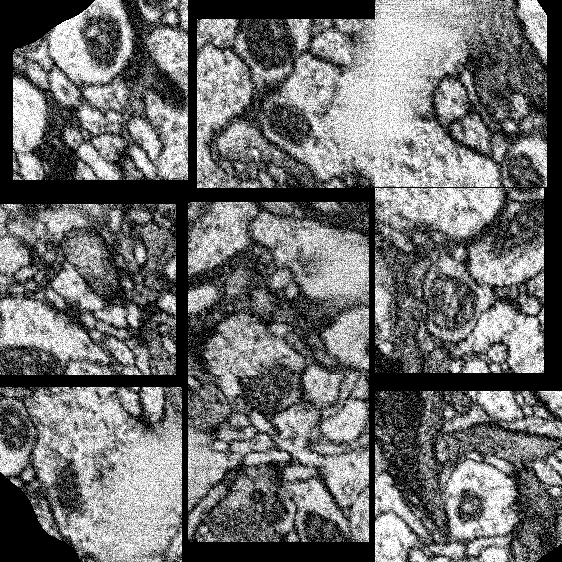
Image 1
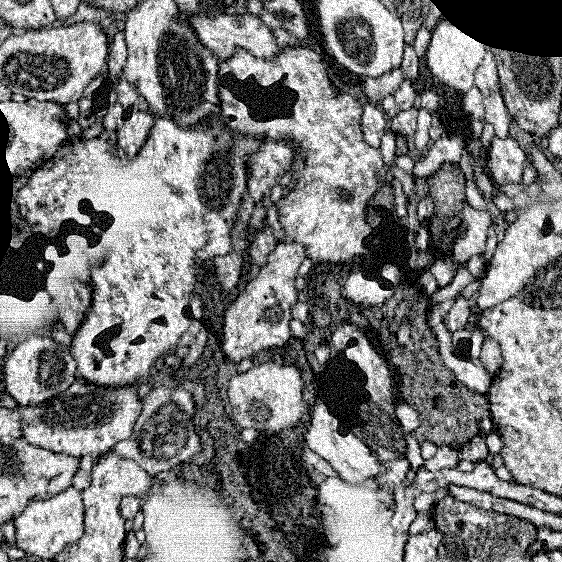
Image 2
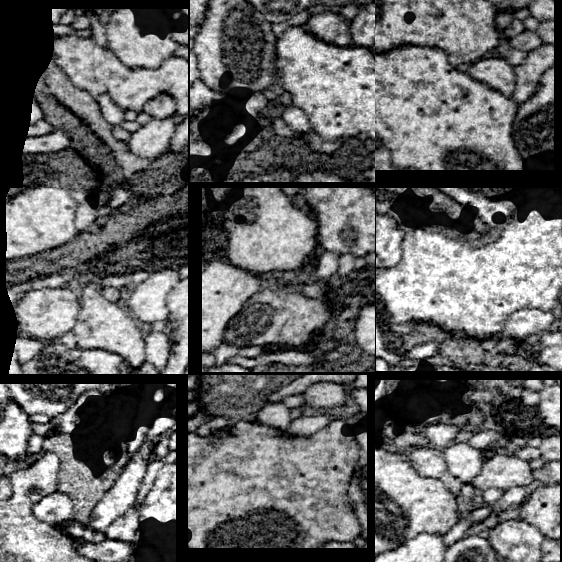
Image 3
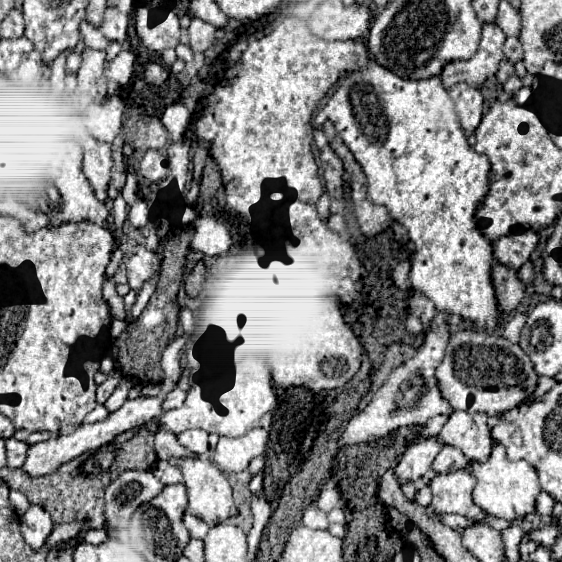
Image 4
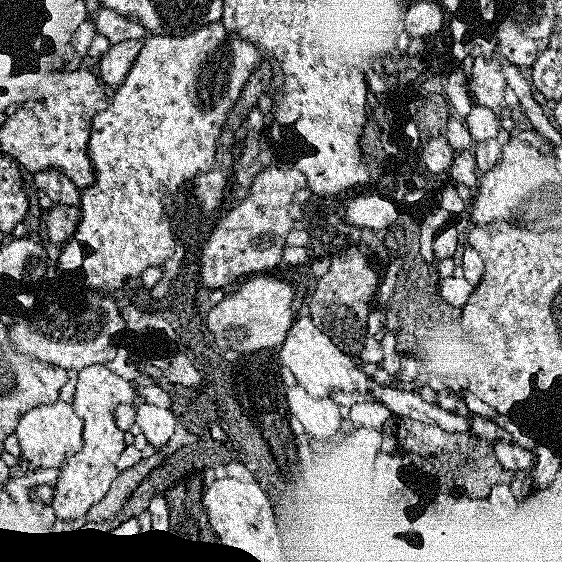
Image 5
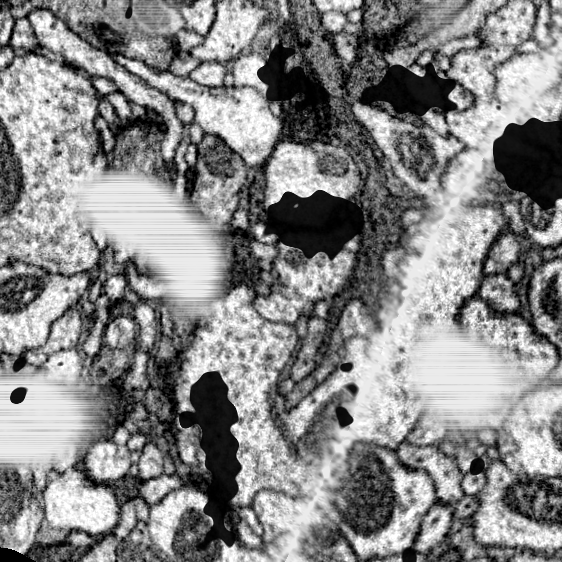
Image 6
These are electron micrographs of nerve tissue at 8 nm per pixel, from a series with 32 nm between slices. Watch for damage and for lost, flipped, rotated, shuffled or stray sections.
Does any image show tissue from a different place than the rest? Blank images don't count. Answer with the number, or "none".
none

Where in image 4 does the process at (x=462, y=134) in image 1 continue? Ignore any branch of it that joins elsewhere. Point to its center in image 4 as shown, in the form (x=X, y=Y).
(x=508, y=292)

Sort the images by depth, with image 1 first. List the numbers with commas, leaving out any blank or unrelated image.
1, 2, 5, 3, 6, 4

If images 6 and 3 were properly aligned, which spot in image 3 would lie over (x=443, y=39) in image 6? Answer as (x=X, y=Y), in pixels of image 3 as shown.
(x=103, y=121)

